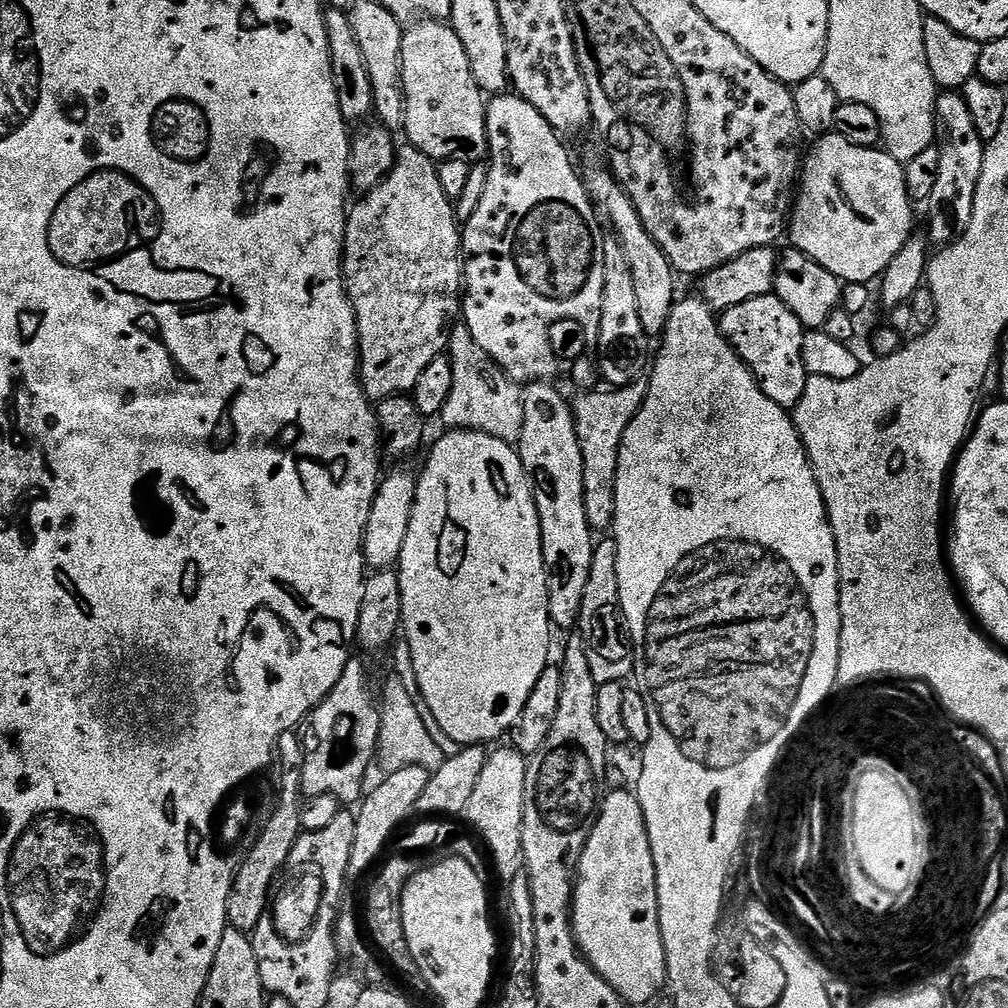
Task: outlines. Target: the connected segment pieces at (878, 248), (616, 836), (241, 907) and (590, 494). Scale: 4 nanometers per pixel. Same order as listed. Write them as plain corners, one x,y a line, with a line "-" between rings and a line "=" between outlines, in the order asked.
834,130
821,135
817,140
820,141
812,149
809,147
803,157
802,171
798,176
798,191
795,193
794,203
790,208
790,223
787,225
786,232
789,237
792,235
791,247
797,248
802,254
806,254
811,260
818,262
818,266
830,270
830,274
834,274
844,284
871,285
873,281
884,275
886,266
890,266
890,262
894,262
894,254
898,254
898,250
902,250
904,243
914,234
914,228
912,228
914,201
906,190
904,164
895,160
890,153
885,152
883,147
854,146
854,142
846,142
846,138
842,138
=
609,791
603,797
592,833
582,850
572,894
572,933
588,965
621,996
629,1006
651,1005
665,991
668,978
666,950
660,929
656,867
640,801
631,791
=
290,731
284,736
284,764
287,765
288,775
286,779
286,803
277,815
276,821
272,821
265,829
258,833
256,841
247,849
246,855
236,871
236,880
230,890
230,898
224,901
224,914
227,927
236,928
239,932
253,932
258,922
266,919
266,913
270,908
270,897
273,895
272,883
276,875
284,868
284,863
289,863
292,847
296,844
302,831
300,825
300,812
296,809
296,796
300,786
300,771
304,765
304,745
301,737
295,731
=
641,378
624,388
609,387
608,392
584,390
577,400
571,401
572,417
576,419
578,446
582,450
582,482
586,502
586,522
593,530
611,529
616,511
616,483
618,482
618,454
622,438
630,422
638,414
648,393
648,381

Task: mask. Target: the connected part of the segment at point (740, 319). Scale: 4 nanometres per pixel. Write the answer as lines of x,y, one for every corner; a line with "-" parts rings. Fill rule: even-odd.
769,294
723,309
718,323
726,342
752,371
752,377
758,381
766,398
778,402
783,408
795,409
809,377
802,362
802,338
806,329
795,314
777,296

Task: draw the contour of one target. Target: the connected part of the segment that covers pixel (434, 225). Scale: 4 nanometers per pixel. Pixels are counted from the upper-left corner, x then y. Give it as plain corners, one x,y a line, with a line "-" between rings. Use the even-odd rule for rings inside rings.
405,143
396,149
396,161
387,176
381,180
377,188
367,193
356,205
351,205
346,222
344,235
344,288
348,292
350,302
354,306
356,315
356,329
358,330
358,348
360,349
360,384
364,387
369,401
379,402
411,393
412,387
418,382
422,370
434,362
434,358
447,349
452,315
457,315
462,304
462,228
456,218
456,209
453,201
446,198
446,190
442,190
442,182
438,182
438,164
422,150
412,144

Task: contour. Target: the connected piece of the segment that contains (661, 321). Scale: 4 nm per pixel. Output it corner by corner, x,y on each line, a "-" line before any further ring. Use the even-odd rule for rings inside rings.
603,159
588,160
582,164
582,179
589,196
598,205
599,211
612,223
614,239
622,246
626,254
626,262
630,262
630,274
634,274
634,291
638,294
638,315
642,321
642,330
650,338
660,338
664,335
664,327
670,322
672,307
676,305
676,279
678,273
672,267
662,246
650,238
646,226
642,226
642,218
638,218
638,210
616,181
612,169

